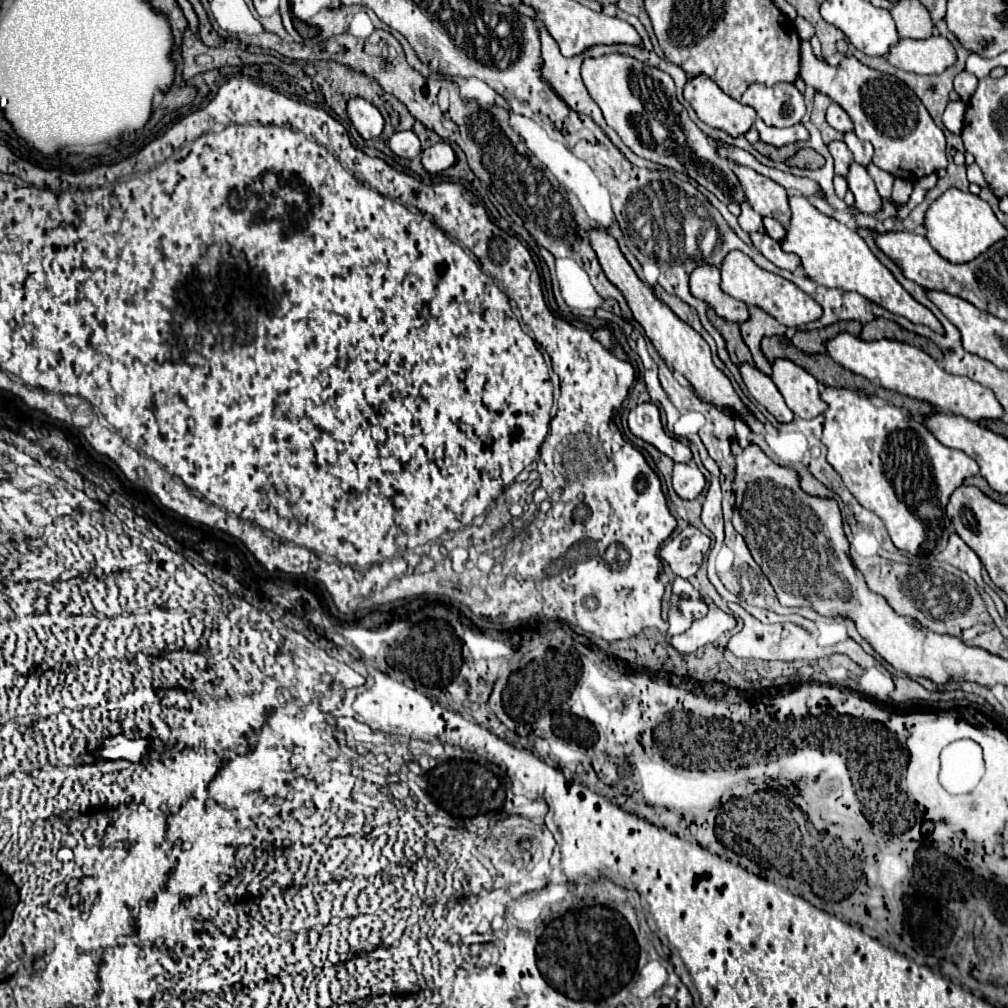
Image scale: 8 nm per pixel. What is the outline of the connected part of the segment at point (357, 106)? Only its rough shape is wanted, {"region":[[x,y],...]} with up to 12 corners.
{"region":[[363,97],[349,99],[347,115],[363,139],[381,135],[383,115]]}

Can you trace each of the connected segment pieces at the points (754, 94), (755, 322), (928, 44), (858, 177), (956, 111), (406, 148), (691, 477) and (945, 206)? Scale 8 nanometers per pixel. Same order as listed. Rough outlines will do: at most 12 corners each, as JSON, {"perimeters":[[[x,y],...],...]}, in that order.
{"perimeters":[[[789,83],[753,85],[741,103],[773,127],[805,115],[805,99]],[[749,307],[751,319],[741,325],[755,367],[771,375],[771,363],[761,353],[761,339],[785,335],[763,309]],[[943,35],[901,39],[887,61],[917,75],[939,75],[957,61]],[[853,163],[847,177],[855,207],[873,215],[881,197],[867,169]],[[955,101],[943,113],[943,125],[959,135],[963,129],[965,103]],[[397,131],[389,139],[393,153],[413,159],[421,143],[413,131]],[[675,463],[673,489],[695,499],[705,477],[695,465]],[[955,187],[929,205],[931,247],[953,263],[1007,237],[979,195]]]}

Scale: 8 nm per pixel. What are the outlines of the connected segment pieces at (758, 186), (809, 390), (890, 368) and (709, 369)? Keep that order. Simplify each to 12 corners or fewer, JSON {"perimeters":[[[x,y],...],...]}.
{"perimeters":[[[749,167],[731,169],[747,203],[783,225],[791,219],[789,195]],[[793,361],[771,379],[797,417],[827,411],[817,379]],[[839,333],[847,371],[971,421],[1001,419],[993,391],[917,347]],[[589,231],[607,279],[697,397],[743,407],[709,343],[647,287],[617,239]]]}

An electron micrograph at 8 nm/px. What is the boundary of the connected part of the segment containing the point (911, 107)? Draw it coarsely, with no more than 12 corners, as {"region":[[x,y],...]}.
{"region":[[801,43],[801,79],[905,181],[947,167],[943,131],[897,77]]}

